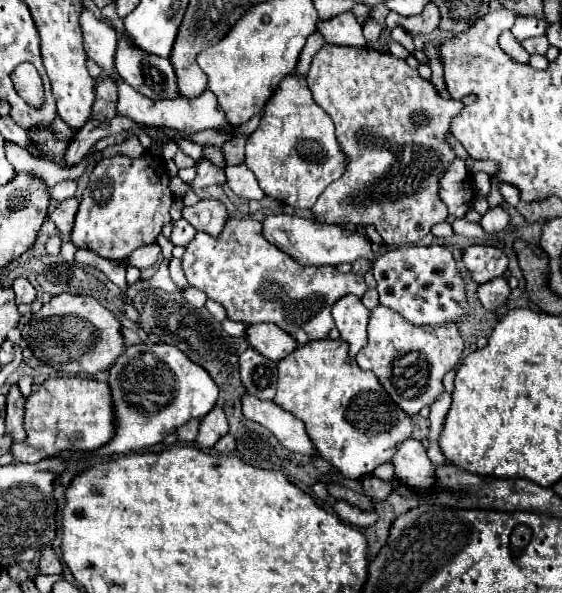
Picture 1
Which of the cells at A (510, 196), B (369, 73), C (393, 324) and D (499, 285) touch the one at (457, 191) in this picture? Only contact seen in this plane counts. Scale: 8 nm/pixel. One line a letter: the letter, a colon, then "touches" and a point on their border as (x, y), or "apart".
A: apart
B: touches (438, 187)
C: apart
D: apart

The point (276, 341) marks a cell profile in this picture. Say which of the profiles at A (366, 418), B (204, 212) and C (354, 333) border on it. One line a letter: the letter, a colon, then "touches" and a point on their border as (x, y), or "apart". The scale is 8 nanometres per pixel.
A: touches (288, 354)
B: apart
C: apart

